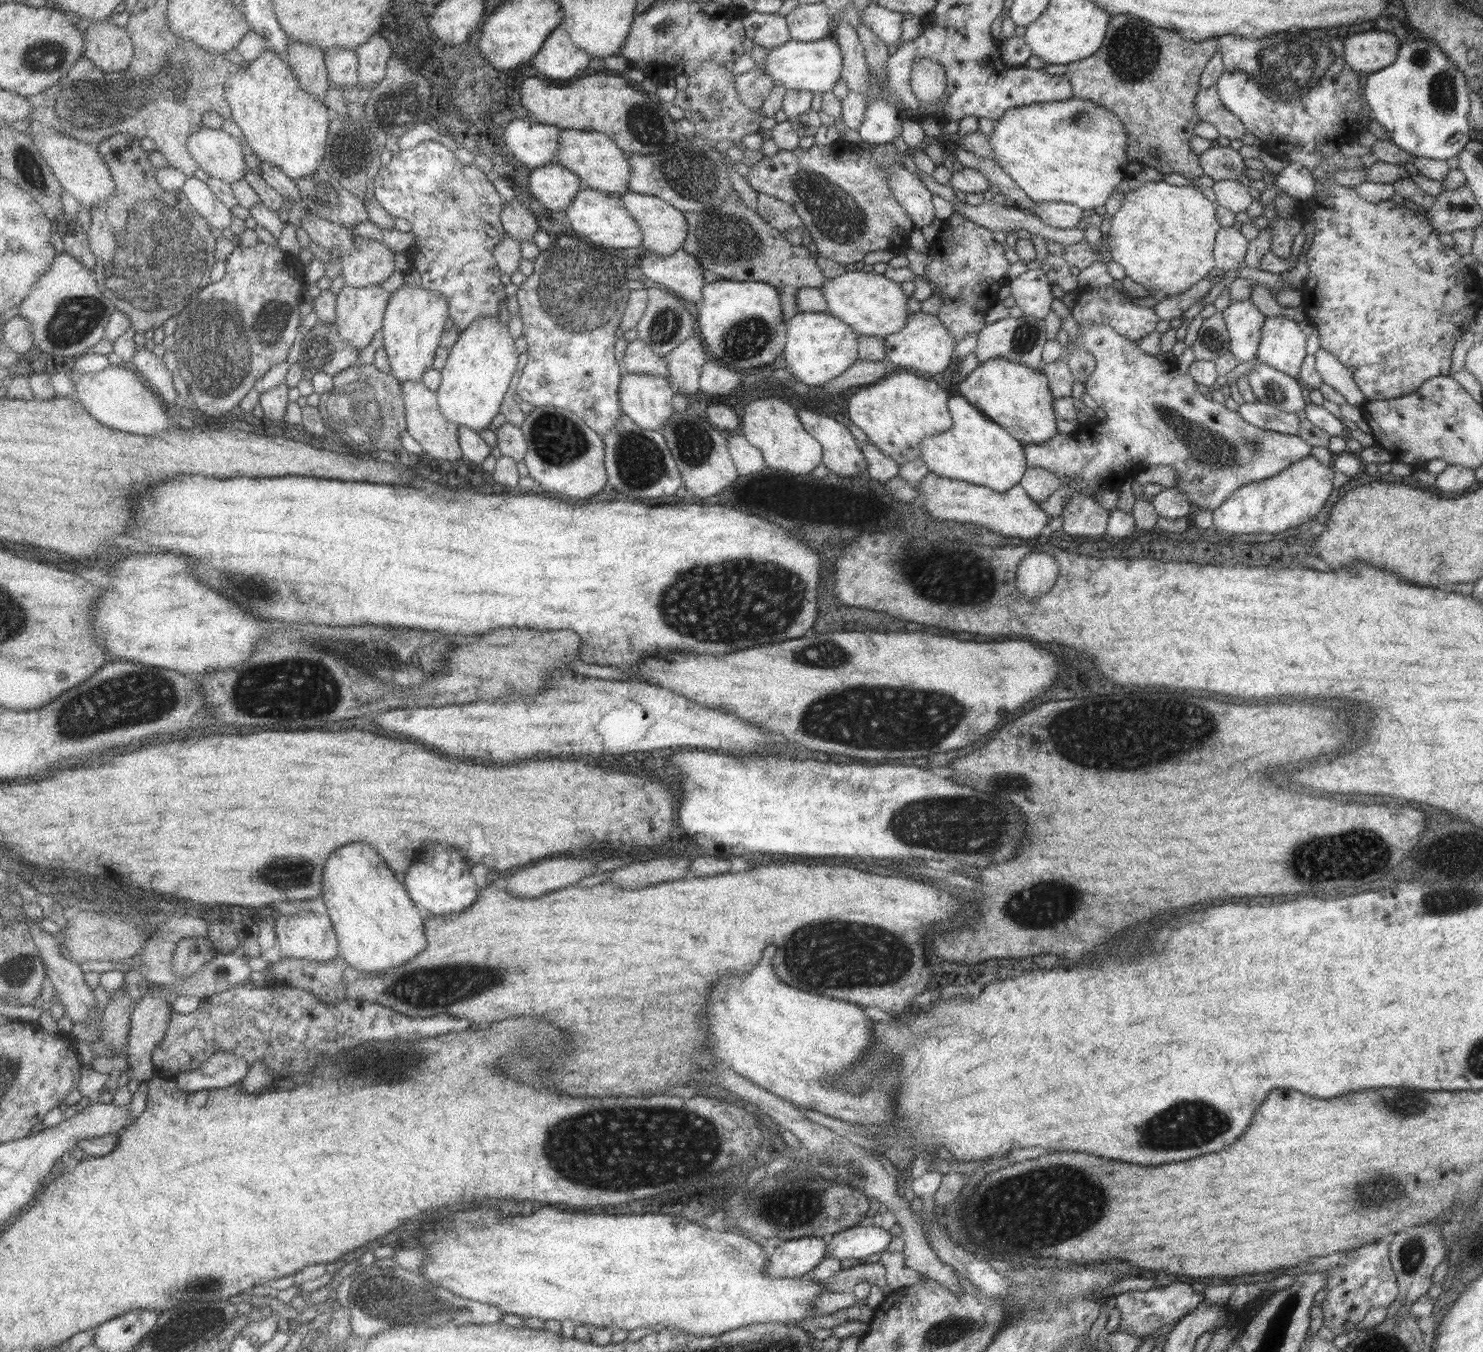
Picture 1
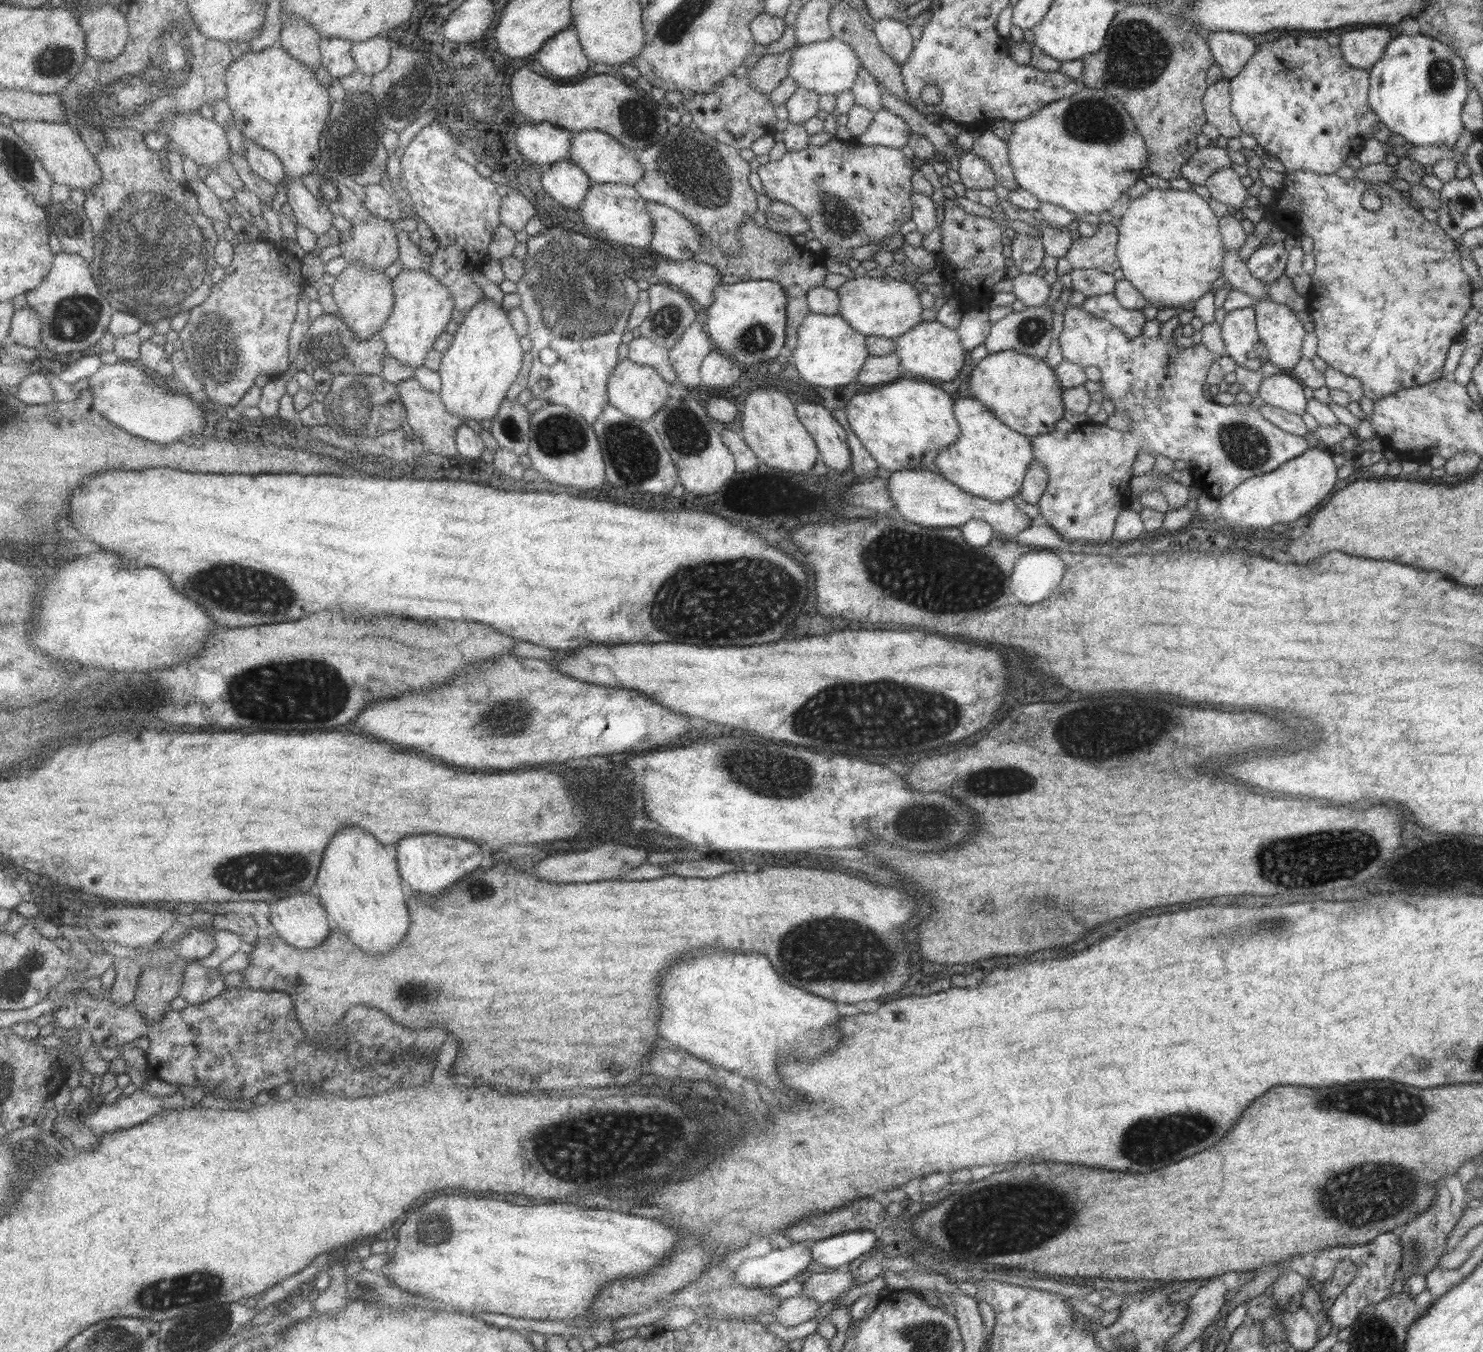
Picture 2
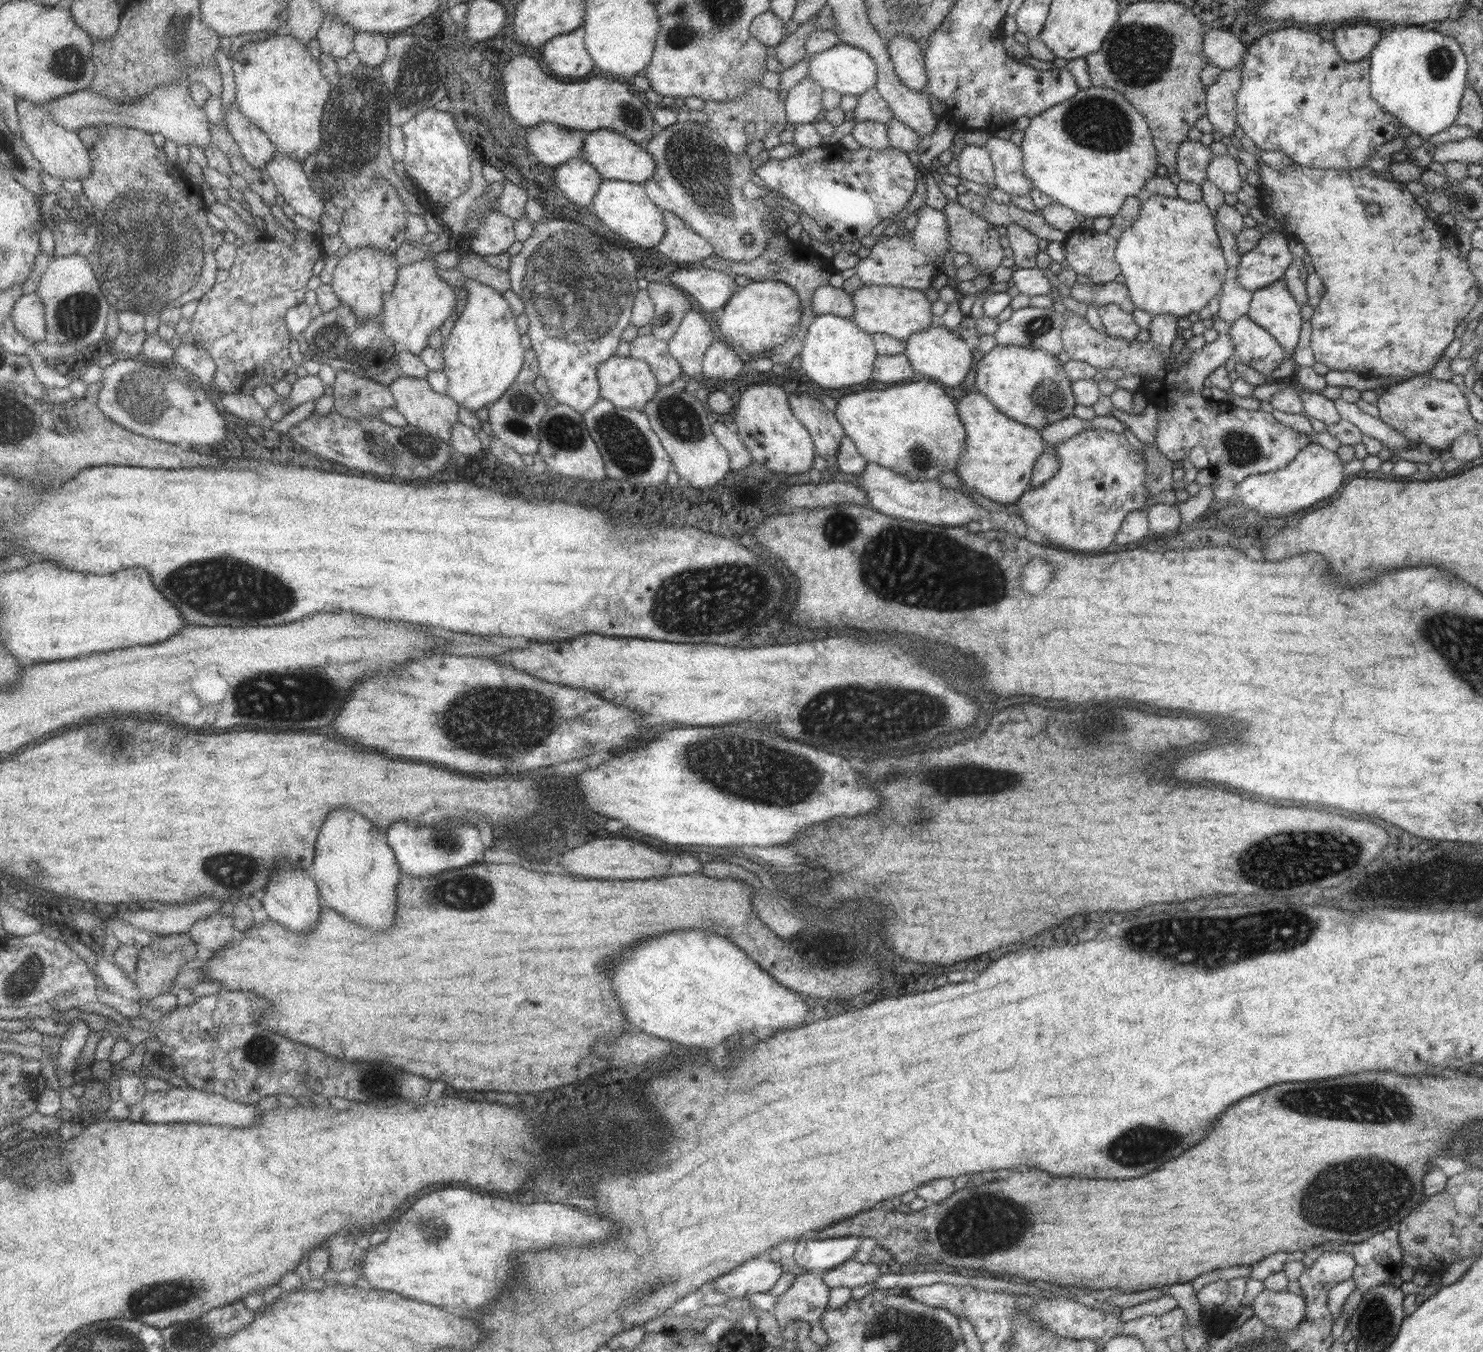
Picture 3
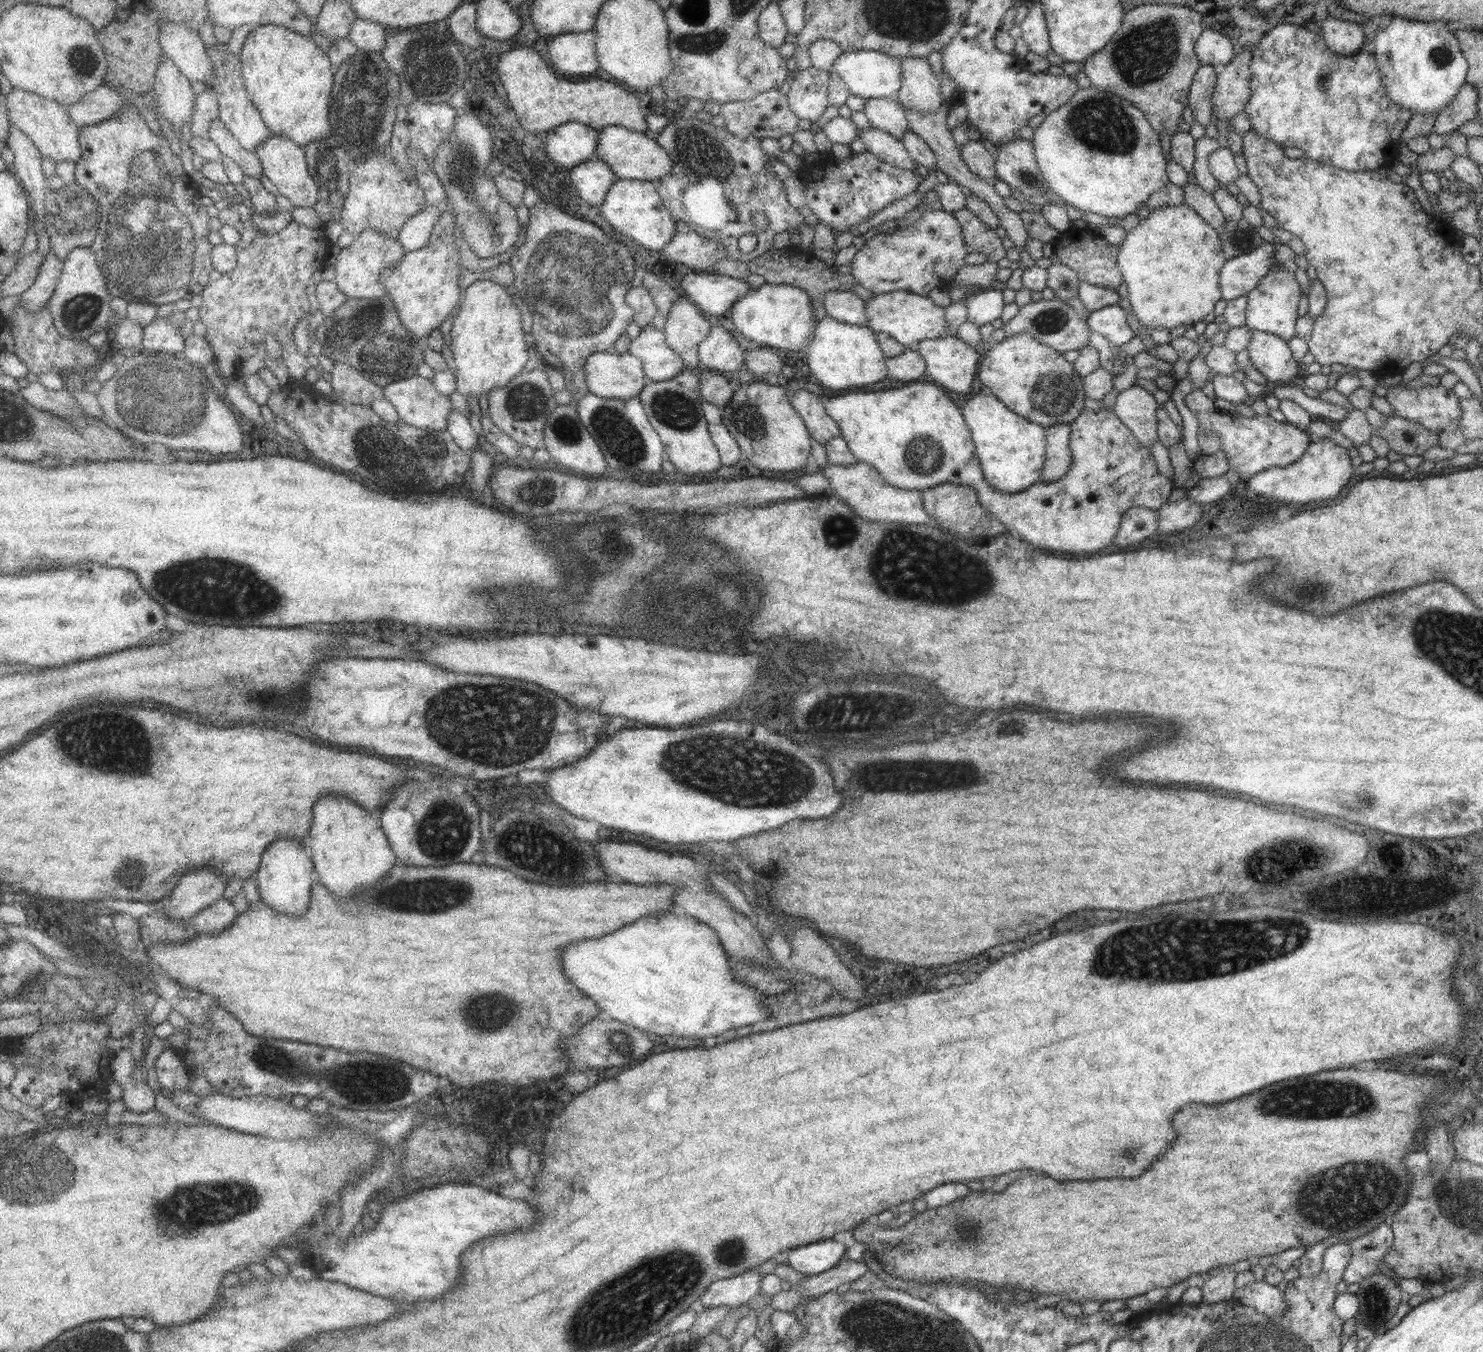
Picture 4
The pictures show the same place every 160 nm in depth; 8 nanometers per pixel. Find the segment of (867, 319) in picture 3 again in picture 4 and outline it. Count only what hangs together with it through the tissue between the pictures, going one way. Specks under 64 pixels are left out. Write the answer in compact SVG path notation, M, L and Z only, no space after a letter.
M894 291L886 294L872 295L865 300L864 313L868 318L866 327L874 333L890 336L906 348L912 348L926 338L941 338L945 336L945 309L939 307L927 296L919 296L909 291Z

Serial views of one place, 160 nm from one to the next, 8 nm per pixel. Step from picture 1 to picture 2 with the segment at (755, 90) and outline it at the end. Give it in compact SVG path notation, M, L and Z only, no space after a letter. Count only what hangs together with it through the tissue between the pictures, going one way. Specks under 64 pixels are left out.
M795 46L788 48L785 52L775 54L762 55L746 75L746 80L750 85L763 94L769 94L778 84L787 77L787 69L789 69L789 56Z

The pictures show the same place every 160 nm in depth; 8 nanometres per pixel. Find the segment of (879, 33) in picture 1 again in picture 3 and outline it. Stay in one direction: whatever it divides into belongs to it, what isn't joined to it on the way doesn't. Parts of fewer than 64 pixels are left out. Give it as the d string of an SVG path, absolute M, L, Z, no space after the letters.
M903 35L889 41L888 55L894 67L895 77L909 90L921 93L925 87L925 64L923 53L917 44Z

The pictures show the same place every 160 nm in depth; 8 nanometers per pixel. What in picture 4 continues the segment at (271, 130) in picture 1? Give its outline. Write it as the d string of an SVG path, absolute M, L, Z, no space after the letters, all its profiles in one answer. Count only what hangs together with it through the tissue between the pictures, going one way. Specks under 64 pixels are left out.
M267 25L251 30L239 53L243 62L243 78L245 86L253 102L260 108L265 122L273 134L287 135L293 142L304 148L325 136L331 136L331 121L329 108L331 108L332 90L335 88L336 67L332 64L328 52L323 52L321 46L311 36L301 36L285 26Z

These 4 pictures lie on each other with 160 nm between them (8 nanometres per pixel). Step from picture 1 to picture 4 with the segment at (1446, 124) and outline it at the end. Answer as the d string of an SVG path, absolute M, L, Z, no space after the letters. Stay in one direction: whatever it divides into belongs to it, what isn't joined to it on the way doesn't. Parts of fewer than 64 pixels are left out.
M1392 16L1387 28L1379 32L1370 51L1388 97L1413 114L1437 114L1466 83L1467 61L1453 36L1452 25L1441 20L1417 22Z

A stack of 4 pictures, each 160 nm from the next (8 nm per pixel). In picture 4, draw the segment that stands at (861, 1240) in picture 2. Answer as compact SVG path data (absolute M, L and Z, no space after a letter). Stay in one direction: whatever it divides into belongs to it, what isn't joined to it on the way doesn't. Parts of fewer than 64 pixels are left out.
M831 1239L805 1244L783 1253L784 1262L799 1274L813 1277L833 1268L844 1256L845 1247Z

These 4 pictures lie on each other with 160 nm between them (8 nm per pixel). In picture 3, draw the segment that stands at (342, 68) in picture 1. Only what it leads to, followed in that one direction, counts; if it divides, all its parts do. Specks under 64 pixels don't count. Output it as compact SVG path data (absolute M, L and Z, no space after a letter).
M327 15L317 40L322 52L331 55L337 61L355 49L356 34L356 30L345 24L341 18Z

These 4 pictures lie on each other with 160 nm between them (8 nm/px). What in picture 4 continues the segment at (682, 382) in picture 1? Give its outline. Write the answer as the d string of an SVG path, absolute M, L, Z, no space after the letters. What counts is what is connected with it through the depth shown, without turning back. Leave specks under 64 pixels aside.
M681 295L666 314L664 339L667 346L682 358L685 368L697 371L698 344L710 328L711 322L705 320L696 304Z

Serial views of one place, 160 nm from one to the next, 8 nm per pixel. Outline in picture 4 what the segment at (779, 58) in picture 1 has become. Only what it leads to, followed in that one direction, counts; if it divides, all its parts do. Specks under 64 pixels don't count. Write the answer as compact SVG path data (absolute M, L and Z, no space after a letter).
M851 50L840 52L828 74L839 76L839 80L847 85L850 94L861 98L894 97L901 86L901 62L899 59L876 50Z

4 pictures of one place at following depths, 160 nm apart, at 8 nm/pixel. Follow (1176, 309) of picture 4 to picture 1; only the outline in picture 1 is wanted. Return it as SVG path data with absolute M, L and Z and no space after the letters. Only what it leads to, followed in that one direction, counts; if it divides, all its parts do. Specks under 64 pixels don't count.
M1147 181L1142 186L1123 194L1122 202L1123 205L1114 215L1110 216L1110 227L1106 235L1108 236L1111 258L1124 268L1126 278L1129 278L1133 280L1133 282L1145 287L1150 294L1158 297L1163 295L1173 296L1174 294L1181 294L1182 292L1189 290L1189 288L1197 285L1201 280L1205 279L1207 272L1215 266L1213 258L1214 238L1216 232L1221 226L1218 223L1216 210L1213 208L1213 204L1211 204L1207 198L1203 197L1203 194L1201 194L1197 187L1192 185L1175 186L1163 181Z

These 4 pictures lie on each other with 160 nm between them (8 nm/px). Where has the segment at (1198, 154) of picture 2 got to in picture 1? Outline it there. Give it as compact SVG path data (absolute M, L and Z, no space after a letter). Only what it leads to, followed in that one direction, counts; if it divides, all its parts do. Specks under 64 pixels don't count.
M1212 146L1199 154L1198 163L1205 176L1211 180L1236 180L1243 174L1243 157L1230 147Z

